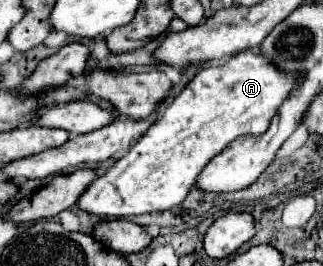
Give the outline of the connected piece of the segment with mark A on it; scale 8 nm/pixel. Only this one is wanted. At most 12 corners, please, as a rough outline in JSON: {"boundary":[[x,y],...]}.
{"boundary":[[260,52],[206,66],[78,208],[182,204],[238,136],[262,134],[296,76]]}

